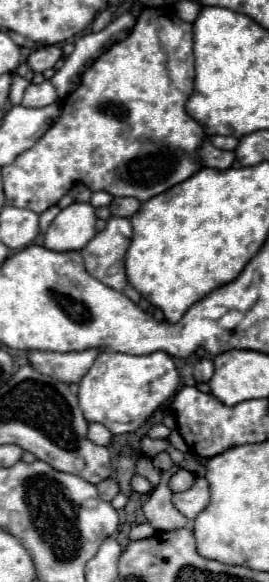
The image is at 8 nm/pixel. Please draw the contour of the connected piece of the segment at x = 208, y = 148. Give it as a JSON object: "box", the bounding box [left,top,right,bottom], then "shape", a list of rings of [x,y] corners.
{"box":[199,139,235,169],"shape":[[[205,139],[199,155],[203,157],[203,165],[211,167],[211,169],[229,169],[235,161],[235,155],[231,151],[221,151],[221,149],[213,147],[209,139]]]}

